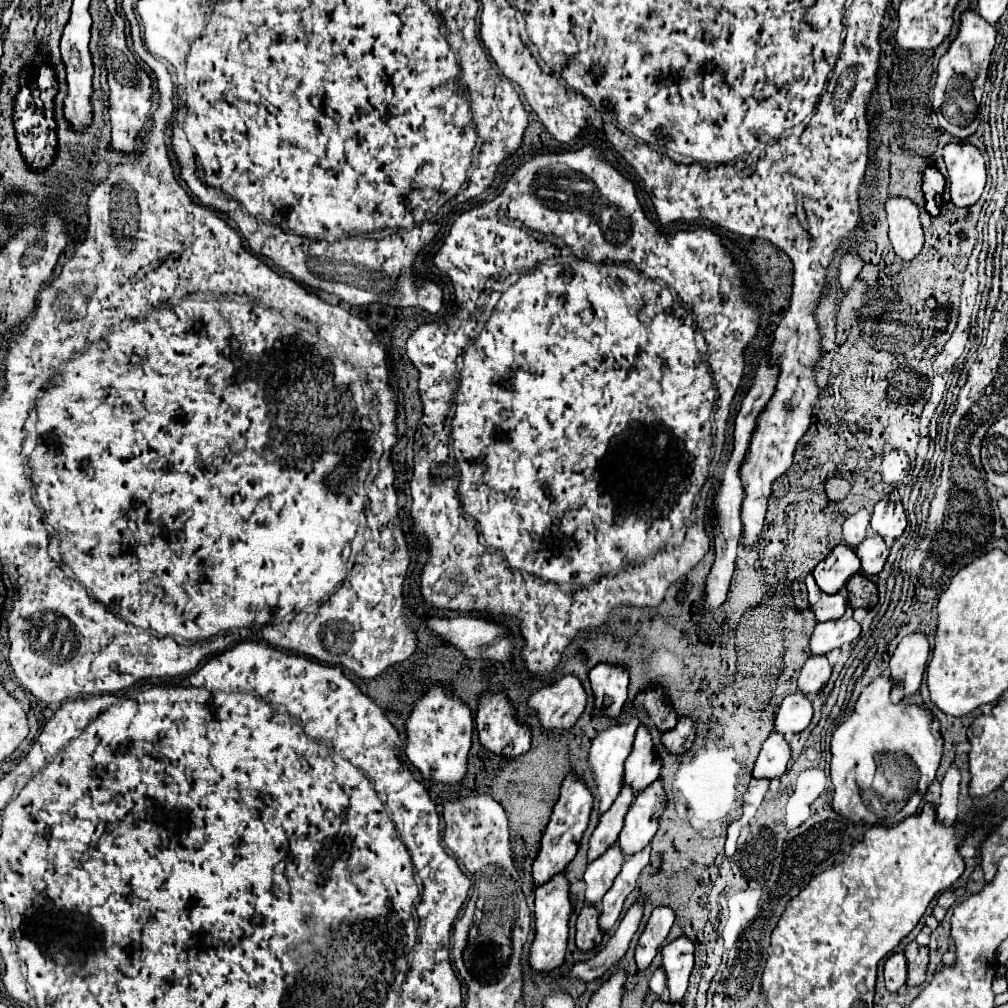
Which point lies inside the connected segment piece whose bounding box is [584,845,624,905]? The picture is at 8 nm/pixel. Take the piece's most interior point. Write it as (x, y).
(600, 875)

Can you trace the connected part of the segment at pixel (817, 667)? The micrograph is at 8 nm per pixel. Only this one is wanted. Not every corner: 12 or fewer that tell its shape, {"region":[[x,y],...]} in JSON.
{"region":[[810,657],[798,689],[814,697],[830,679],[826,657]]}

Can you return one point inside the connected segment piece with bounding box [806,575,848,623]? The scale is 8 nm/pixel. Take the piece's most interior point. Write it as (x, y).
(826, 607)

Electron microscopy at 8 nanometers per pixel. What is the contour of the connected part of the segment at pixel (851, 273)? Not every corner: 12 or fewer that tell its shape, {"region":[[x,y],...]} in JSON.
{"region":[[856,249],[840,261],[840,289],[844,295],[860,273],[860,257]]}

